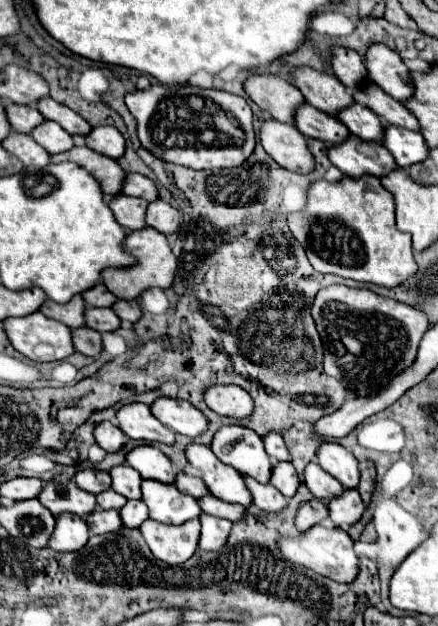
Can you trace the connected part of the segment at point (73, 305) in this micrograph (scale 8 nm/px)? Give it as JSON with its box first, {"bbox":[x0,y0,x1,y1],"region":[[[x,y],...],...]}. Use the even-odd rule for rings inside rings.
{"bbox":[41,295,85,329],"region":[[[75,295],[69,303],[65,305],[59,305],[55,301],[47,301],[43,307],[41,307],[41,313],[45,317],[51,317],[51,319],[57,319],[61,323],[65,323],[67,327],[71,329],[79,329],[79,327],[85,327],[85,321],[83,321],[83,311],[85,311],[85,301],[81,295]]]}

